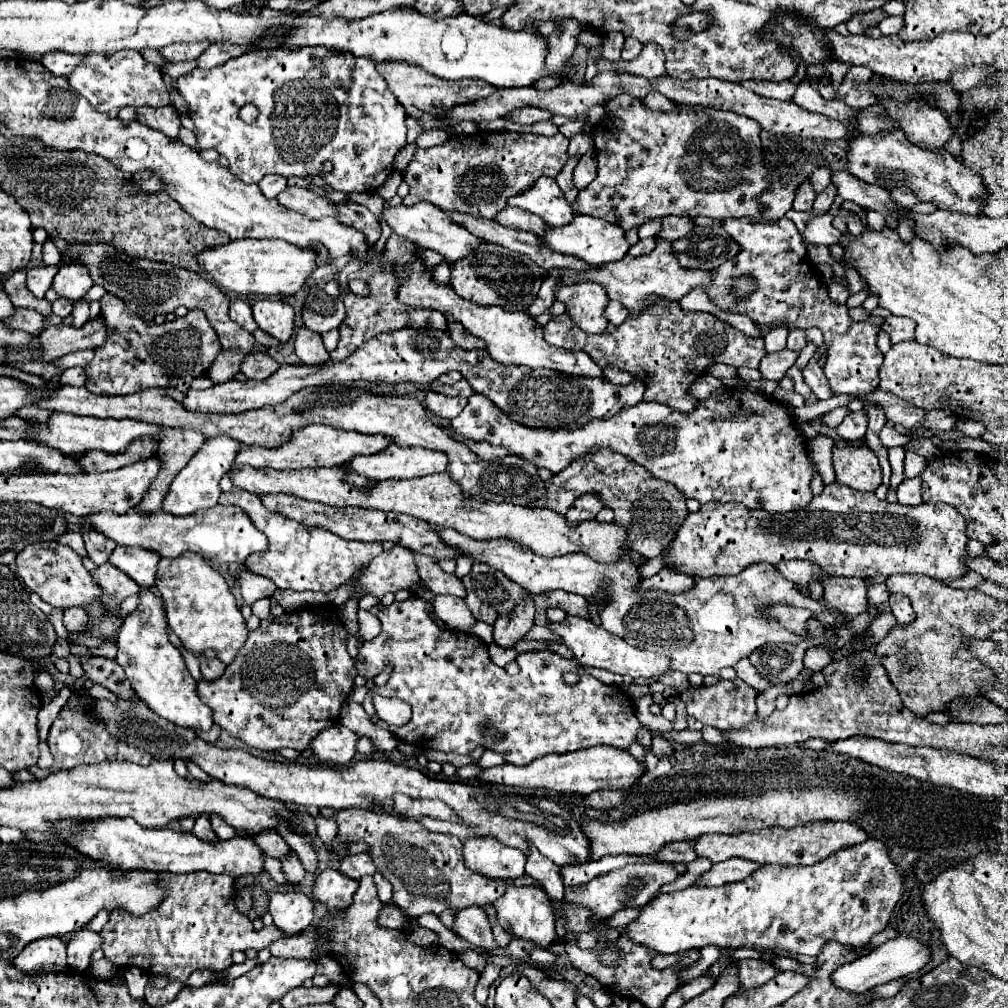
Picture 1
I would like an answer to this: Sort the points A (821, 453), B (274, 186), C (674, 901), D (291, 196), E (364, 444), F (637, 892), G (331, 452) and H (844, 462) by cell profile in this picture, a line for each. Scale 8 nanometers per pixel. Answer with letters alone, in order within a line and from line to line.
A
B
C
D
E G
F
H

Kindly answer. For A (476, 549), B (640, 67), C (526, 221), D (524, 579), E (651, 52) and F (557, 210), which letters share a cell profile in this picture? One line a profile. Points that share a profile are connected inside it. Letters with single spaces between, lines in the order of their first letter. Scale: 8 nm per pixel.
A D
B E
C
F

